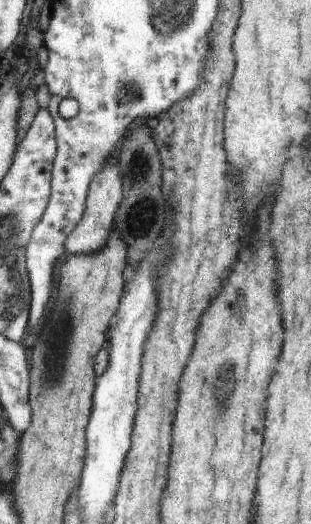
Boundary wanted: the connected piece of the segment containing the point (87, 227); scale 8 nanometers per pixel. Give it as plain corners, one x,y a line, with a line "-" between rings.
114,158
110,159
109,164
104,165
104,169
100,169
92,177
92,183
90,183
86,196
84,215
82,215
78,227
74,227
74,231
68,235
66,245
64,245
66,255
94,255
94,253
104,249
104,245
108,243
108,237
114,234
114,215
119,210
120,201
124,199
121,182
118,160
116,161

